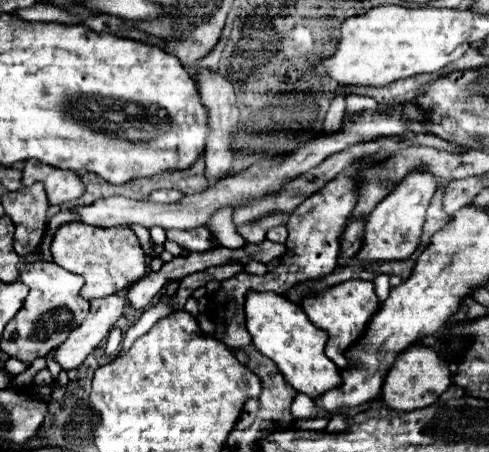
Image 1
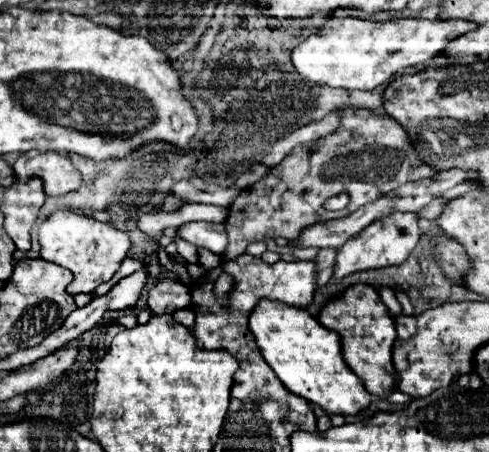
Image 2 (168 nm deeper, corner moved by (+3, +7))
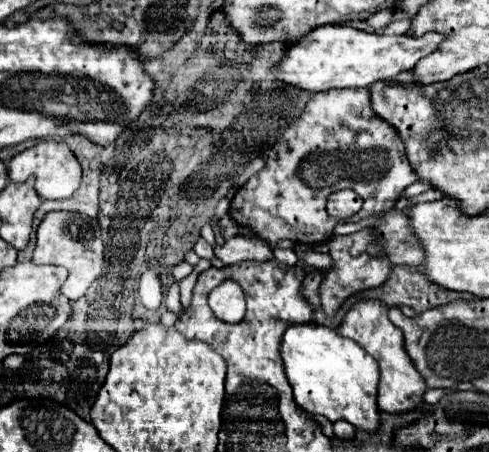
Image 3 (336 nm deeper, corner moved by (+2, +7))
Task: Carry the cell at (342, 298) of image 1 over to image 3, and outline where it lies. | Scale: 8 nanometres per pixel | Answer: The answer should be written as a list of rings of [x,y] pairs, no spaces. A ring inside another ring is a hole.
[[[360,299],[356,301],[342,323],[336,329],[340,335],[356,341],[368,355],[372,355],[380,367],[380,385],[378,385],[378,407],[388,413],[404,413],[422,403],[426,383],[422,383],[420,373],[414,369],[410,357],[404,351],[402,331],[392,325],[388,319],[388,307],[380,299]]]

